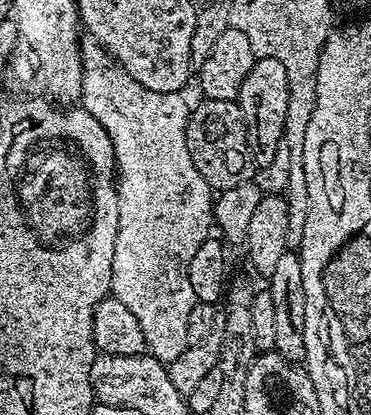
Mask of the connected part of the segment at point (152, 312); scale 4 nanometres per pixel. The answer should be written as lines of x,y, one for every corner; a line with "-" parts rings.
85,37
81,41
80,55
82,56
82,68
84,69
82,92
80,93
82,109
90,112
90,116
94,116
94,120
98,120
98,124
102,124
102,128
106,128
106,136
110,136
114,146
114,156
116,157
118,240
114,240
111,293
118,300
122,300
122,304
126,304
126,308
130,308
130,312
134,312
134,316
138,319
138,325
142,328
142,336
146,336
147,353
158,359
159,362
167,364
178,360
178,356
182,356
182,352
188,347
186,324
190,320
190,308
194,308
194,304
197,302
194,296
194,288
190,288
190,260
194,260
194,252
198,252
198,248
202,248
202,244
210,237
210,231
214,226
212,216
214,191
212,187
206,184
206,180
202,180
202,172
198,172
198,168
194,168
194,160
190,160
190,148
186,148
186,124
190,113
190,102
184,99
185,95
183,93
150,92
150,88
142,88
142,84
138,84
138,80
134,80
134,76
130,76
121,66
116,65
108,57
108,53
93,38

